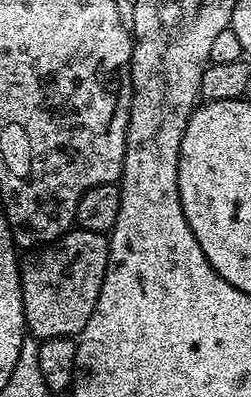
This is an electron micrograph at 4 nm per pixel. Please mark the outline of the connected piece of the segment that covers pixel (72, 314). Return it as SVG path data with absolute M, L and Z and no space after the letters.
M86 228L70 230L40 250L26 251L19 263L28 335L39 341L80 336L83 326L87 326L87 318L91 318L95 310L95 302L99 302L108 261L108 235L89 232Z

